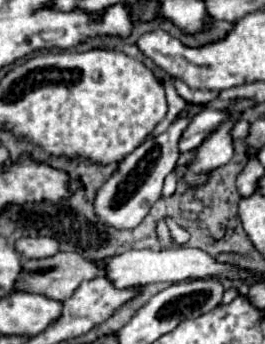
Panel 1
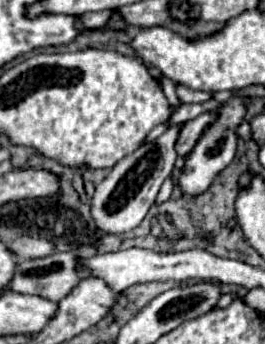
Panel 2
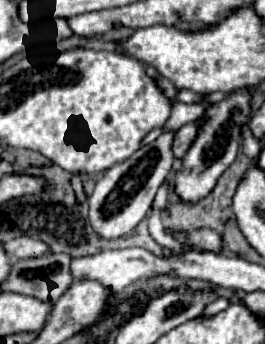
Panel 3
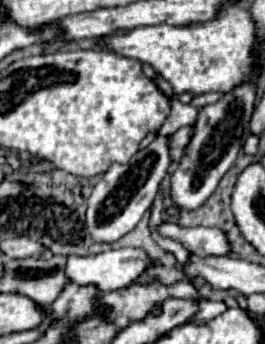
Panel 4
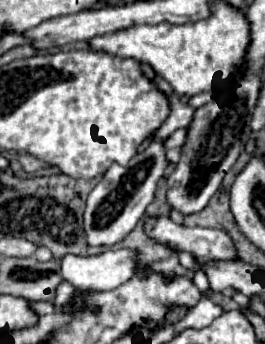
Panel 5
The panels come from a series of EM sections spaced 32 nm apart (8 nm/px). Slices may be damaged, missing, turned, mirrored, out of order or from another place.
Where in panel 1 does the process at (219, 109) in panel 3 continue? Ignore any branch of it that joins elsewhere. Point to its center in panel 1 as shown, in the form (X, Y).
(218, 150)

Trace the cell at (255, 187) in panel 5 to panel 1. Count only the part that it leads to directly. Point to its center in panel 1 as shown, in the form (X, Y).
(260, 215)

